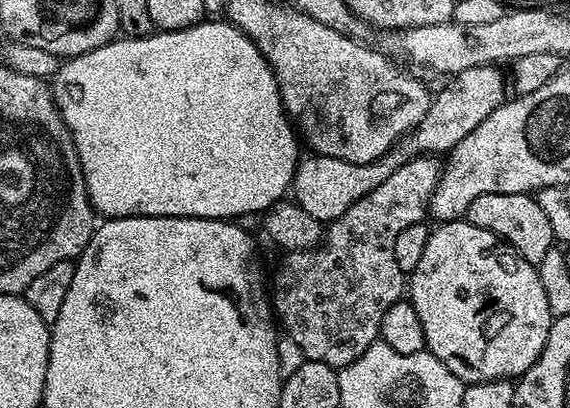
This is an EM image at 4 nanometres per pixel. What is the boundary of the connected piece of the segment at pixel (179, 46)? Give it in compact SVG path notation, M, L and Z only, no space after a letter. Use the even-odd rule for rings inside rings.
M206 18L200 24L171 32L158 30L148 36L115 38L96 50L71 56L65 62L59 63L58 71L52 77L54 105L58 107L58 113L62 115L62 120L74 139L82 177L86 180L86 194L99 217L199 216L205 220L233 221L249 212L265 213L266 209L274 207L291 191L294 172L300 161L300 140L282 105L274 72L264 54L260 54L257 46L235 24L222 18L210 19Z

